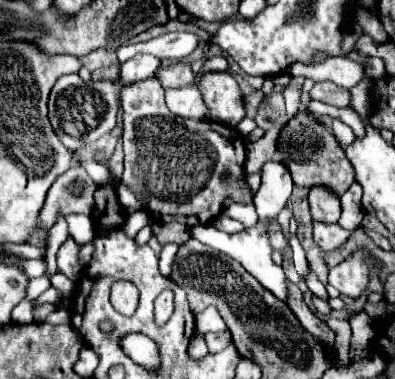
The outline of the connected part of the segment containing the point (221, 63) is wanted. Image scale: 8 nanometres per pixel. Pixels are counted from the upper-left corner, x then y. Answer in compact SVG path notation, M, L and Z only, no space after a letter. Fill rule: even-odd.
M224 55L210 57L202 67L202 71L224 71L224 69L228 69L228 59Z

